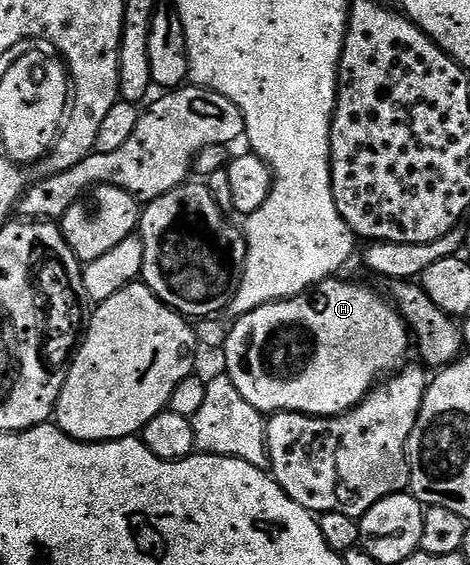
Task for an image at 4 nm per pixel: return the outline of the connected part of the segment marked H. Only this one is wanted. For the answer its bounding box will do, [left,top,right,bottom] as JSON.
[221,278,413,416]

